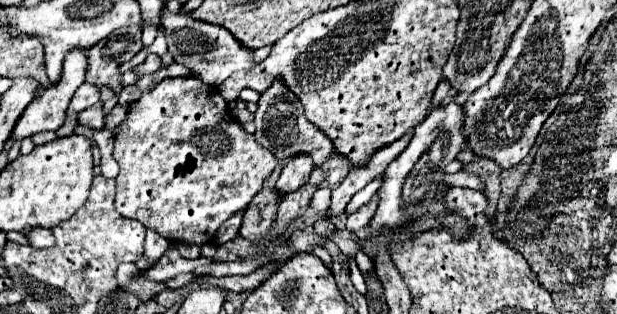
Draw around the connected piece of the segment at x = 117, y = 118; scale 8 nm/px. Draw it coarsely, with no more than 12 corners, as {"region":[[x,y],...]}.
{"region":[[116,105],[106,115],[105,127],[114,130],[123,122],[127,109]]}

